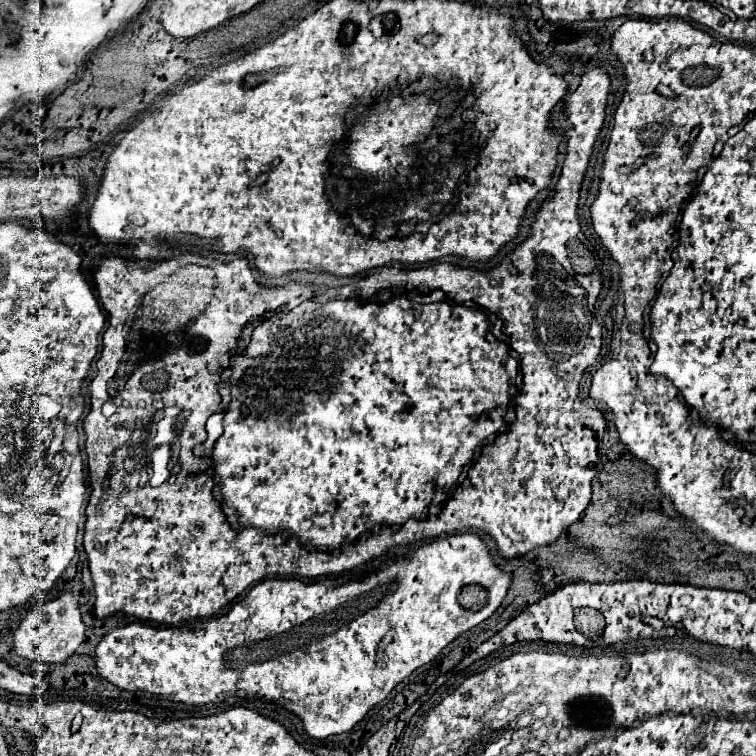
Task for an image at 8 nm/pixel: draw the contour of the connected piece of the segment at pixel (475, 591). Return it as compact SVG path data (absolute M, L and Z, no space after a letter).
M459 533L459 535L451 535L445 539L427 543L423 547L419 547L415 553L411 553L409 557L393 561L381 571L361 575L361 579L357 579L357 581L345 581L343 575L341 575L341 579L333 577L333 579L319 579L319 581L267 578L265 581L257 583L247 593L245 599L235 603L229 609L229 613L225 613L217 619L209 619L209 621L201 621L201 623L185 623L185 625L177 625L177 627L153 627L147 623L131 623L125 627L117 627L111 633L107 633L101 639L101 643L97 645L97 651L95 651L97 653L97 669L99 669L101 677L111 681L119 689L125 689L125 691L141 689L141 691L149 691L155 697L177 701L177 703L187 703L187 705L217 703L221 693L235 691L235 689L263 691L263 695L267 699L277 701L283 707L287 707L289 711L297 713L305 725L305 731L311 737L325 739L329 735L339 735L339 733L349 731L355 723L359 723L367 715L367 711L373 705L383 701L401 679L405 679L417 667L421 667L421 665L429 663L433 657L437 657L441 653L441 649L447 647L455 637L459 637L461 633L473 629L475 625L479 625L487 617L491 617L495 613L495 609L501 605L501 601L509 589L509 583L511 583L511 577L493 563L493 559L489 557L487 545L475 533Z

